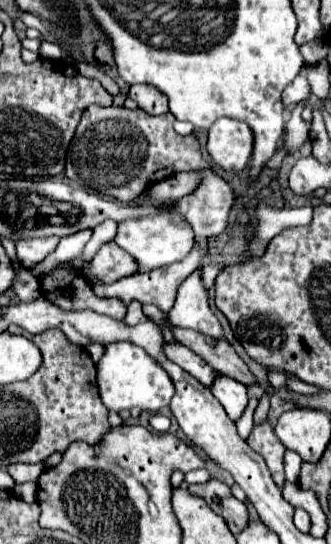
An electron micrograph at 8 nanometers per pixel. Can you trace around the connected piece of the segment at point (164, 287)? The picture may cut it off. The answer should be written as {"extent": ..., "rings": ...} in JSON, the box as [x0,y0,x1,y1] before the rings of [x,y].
{"extent":[94,246,206,312],"rings":[[[196,246],[182,262],[174,262],[174,264],[170,264],[170,266],[154,268],[154,270],[144,272],[144,274],[128,276],[128,278],[122,278],[122,282],[94,286],[94,292],[96,292],[96,296],[102,296],[102,298],[120,298],[120,300],[126,302],[126,304],[130,304],[132,300],[140,300],[142,304],[154,304],[154,306],[158,306],[162,312],[168,312],[168,310],[172,308],[172,304],[174,304],[178,286],[180,286],[192,272],[196,272],[196,270],[202,266],[204,256],[206,256],[206,252]]]}

